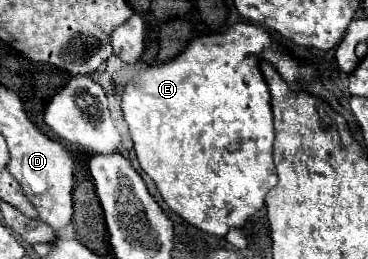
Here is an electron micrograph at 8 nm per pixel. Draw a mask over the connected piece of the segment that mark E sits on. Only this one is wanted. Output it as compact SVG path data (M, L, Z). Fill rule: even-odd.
M239 22L239 24L233 24L227 32L203 34L203 36L193 38L185 46L185 50L179 56L175 56L173 60L169 60L169 62L143 66L141 72L123 90L121 108L123 108L125 122L129 124L129 132L131 132L133 144L135 144L135 154L137 154L137 160L139 160L141 168L155 180L157 190L161 192L163 200L167 202L167 206L173 212L177 212L189 224L193 224L193 226L197 226L203 232L213 234L213 236L225 236L229 232L229 228L241 228L247 222L247 218L251 218L255 212L259 212L263 208L267 192L277 184L277 172L275 172L275 164L273 164L273 112L271 112L271 94L269 94L269 86L265 82L265 76L261 72L261 64L263 62L273 64L283 78L291 78L291 88L305 90L307 84L311 84L313 78L317 76L317 68L313 64L305 64L305 62L293 58L281 44L277 44L275 40L271 40L271 34L263 26Z

